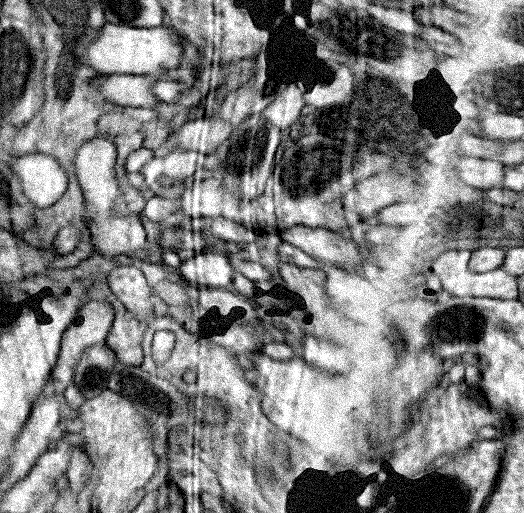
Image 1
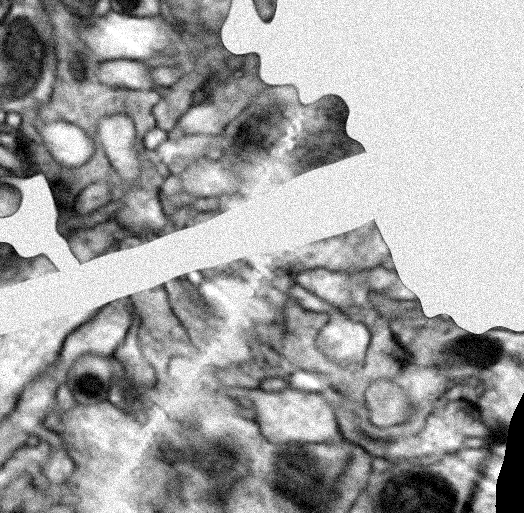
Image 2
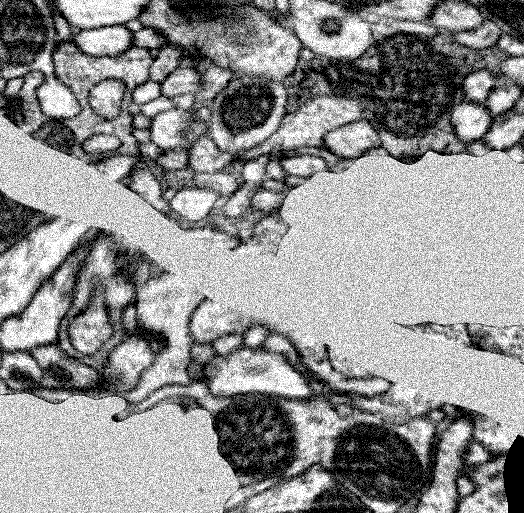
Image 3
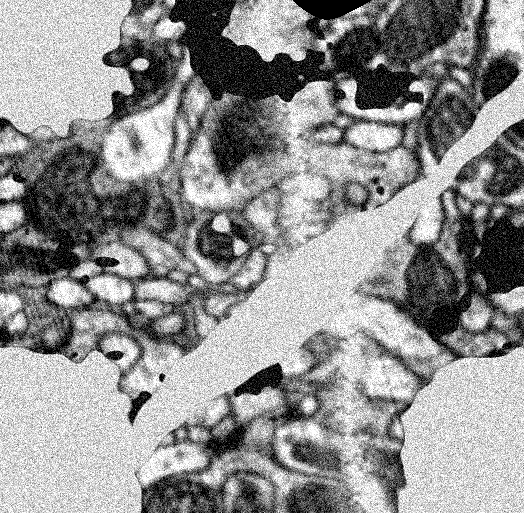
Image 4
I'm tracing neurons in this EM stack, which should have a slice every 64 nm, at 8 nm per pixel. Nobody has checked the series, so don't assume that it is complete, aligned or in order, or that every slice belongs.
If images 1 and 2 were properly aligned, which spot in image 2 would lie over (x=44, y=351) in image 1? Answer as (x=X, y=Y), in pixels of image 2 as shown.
(x=45, y=349)

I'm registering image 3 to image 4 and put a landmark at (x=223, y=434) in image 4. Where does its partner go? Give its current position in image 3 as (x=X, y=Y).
(x=203, y=350)

